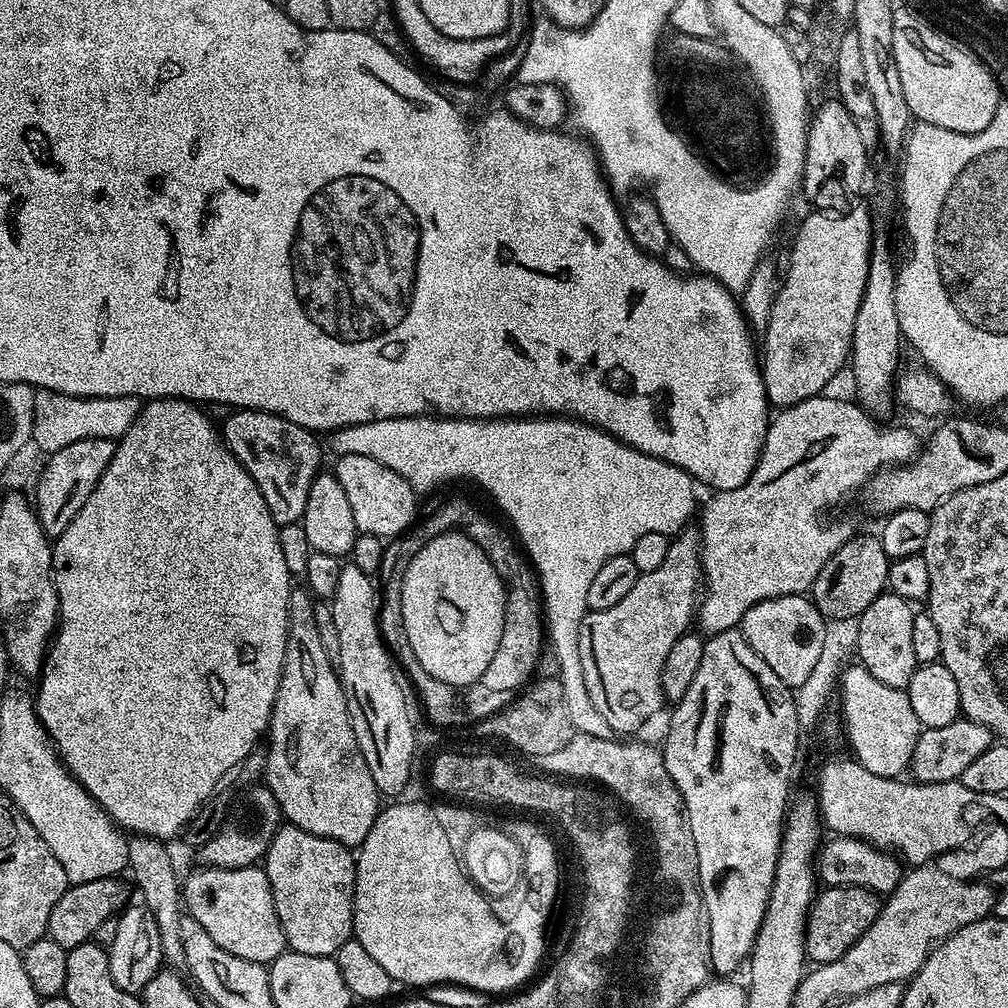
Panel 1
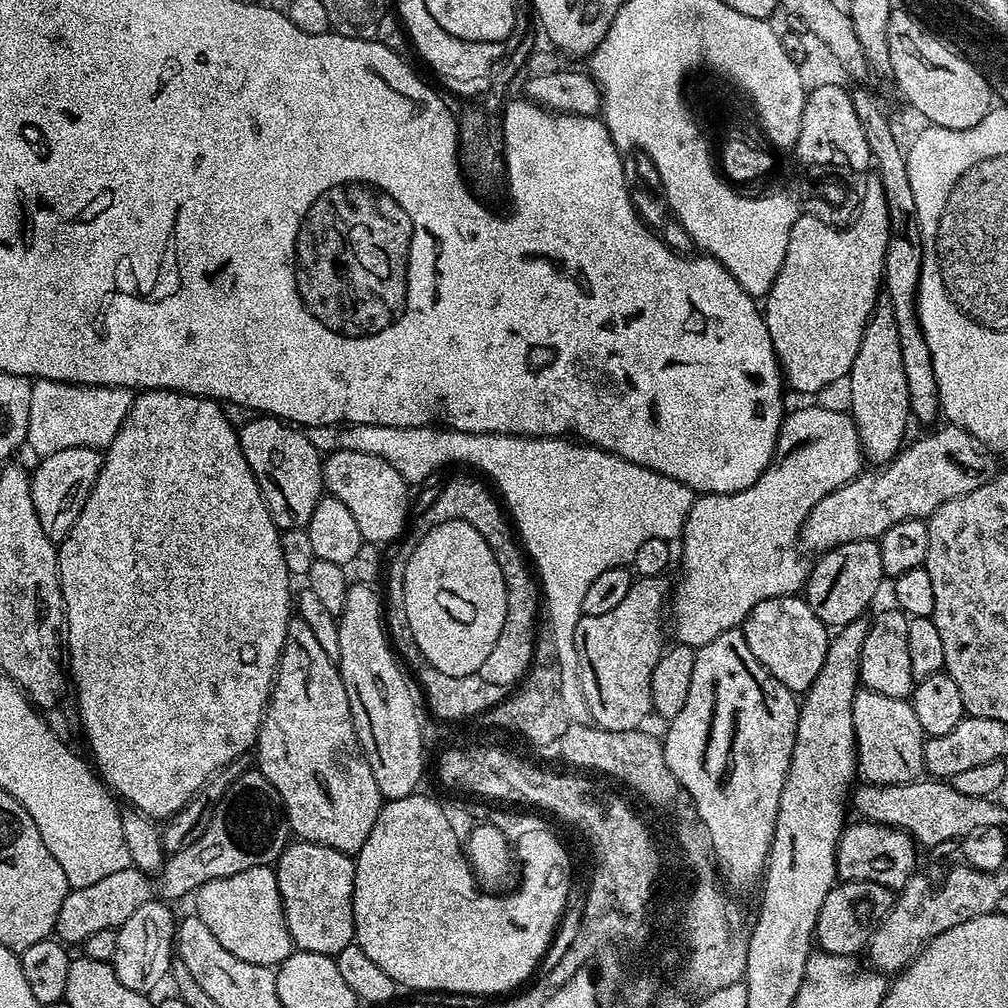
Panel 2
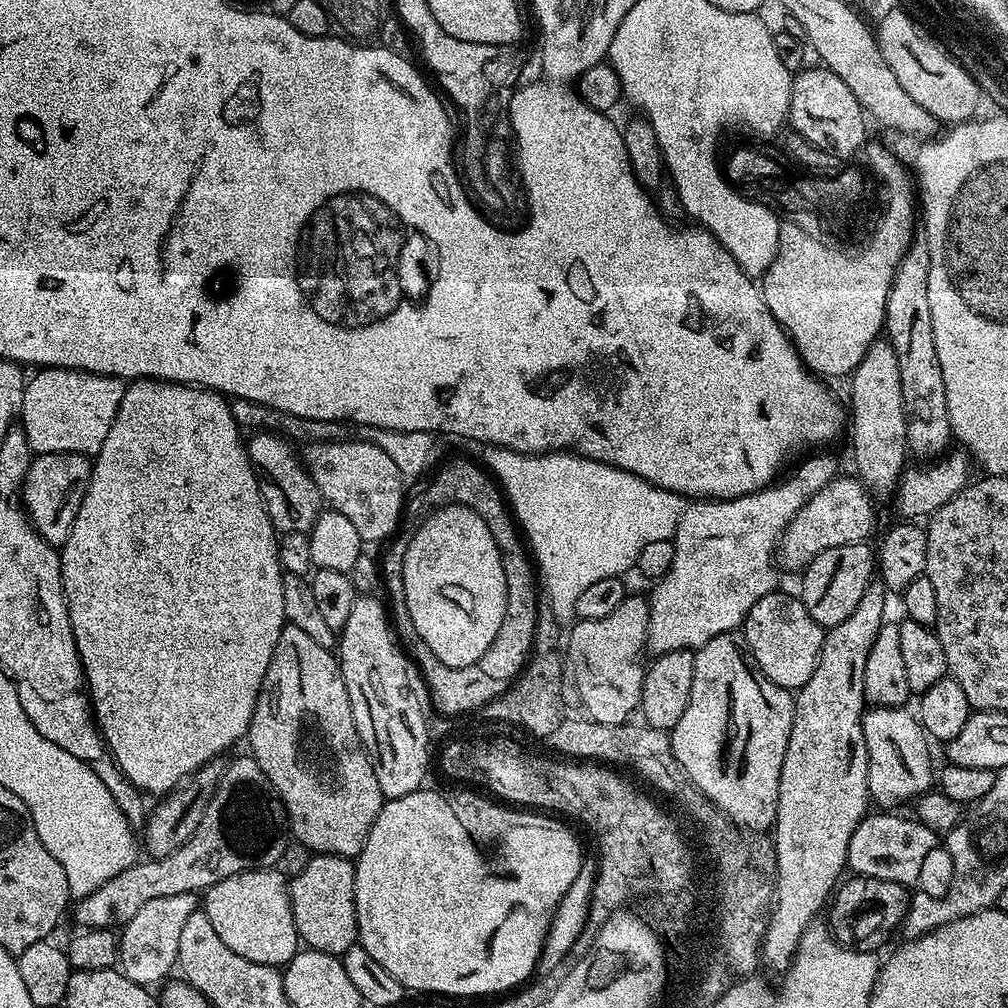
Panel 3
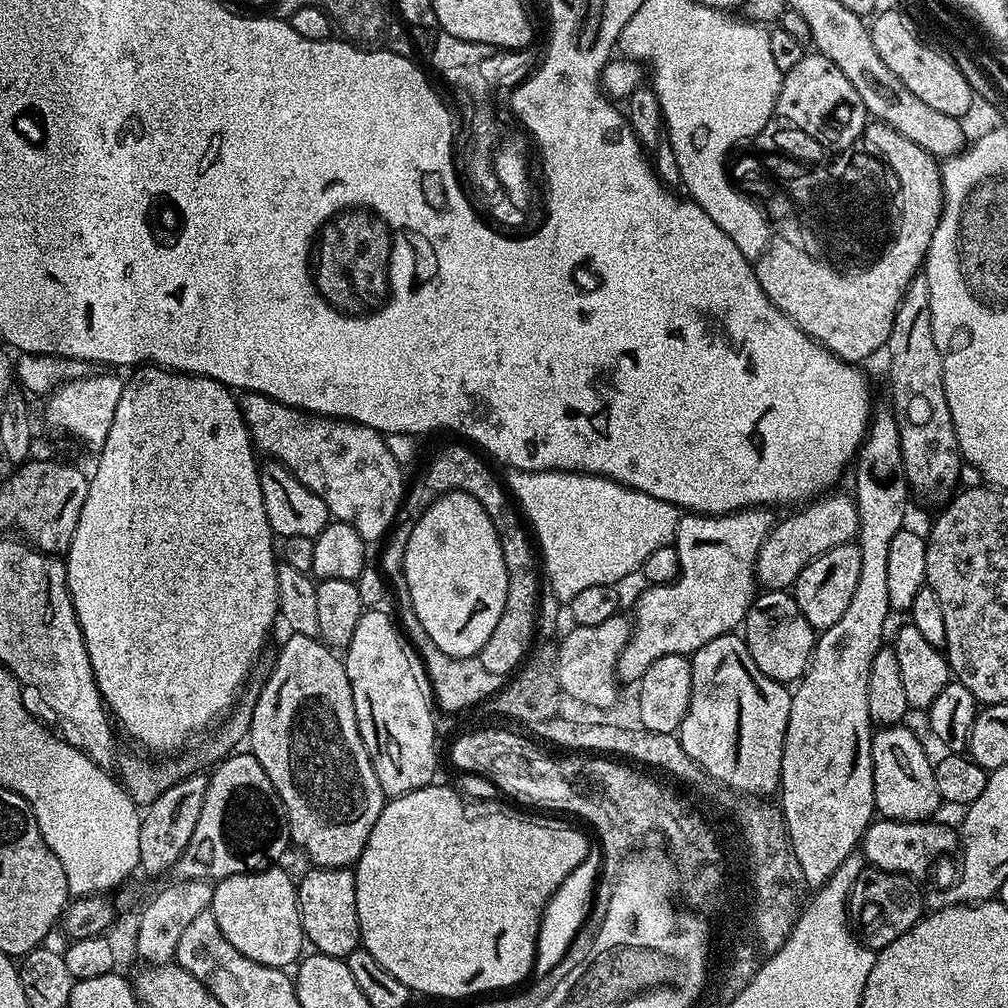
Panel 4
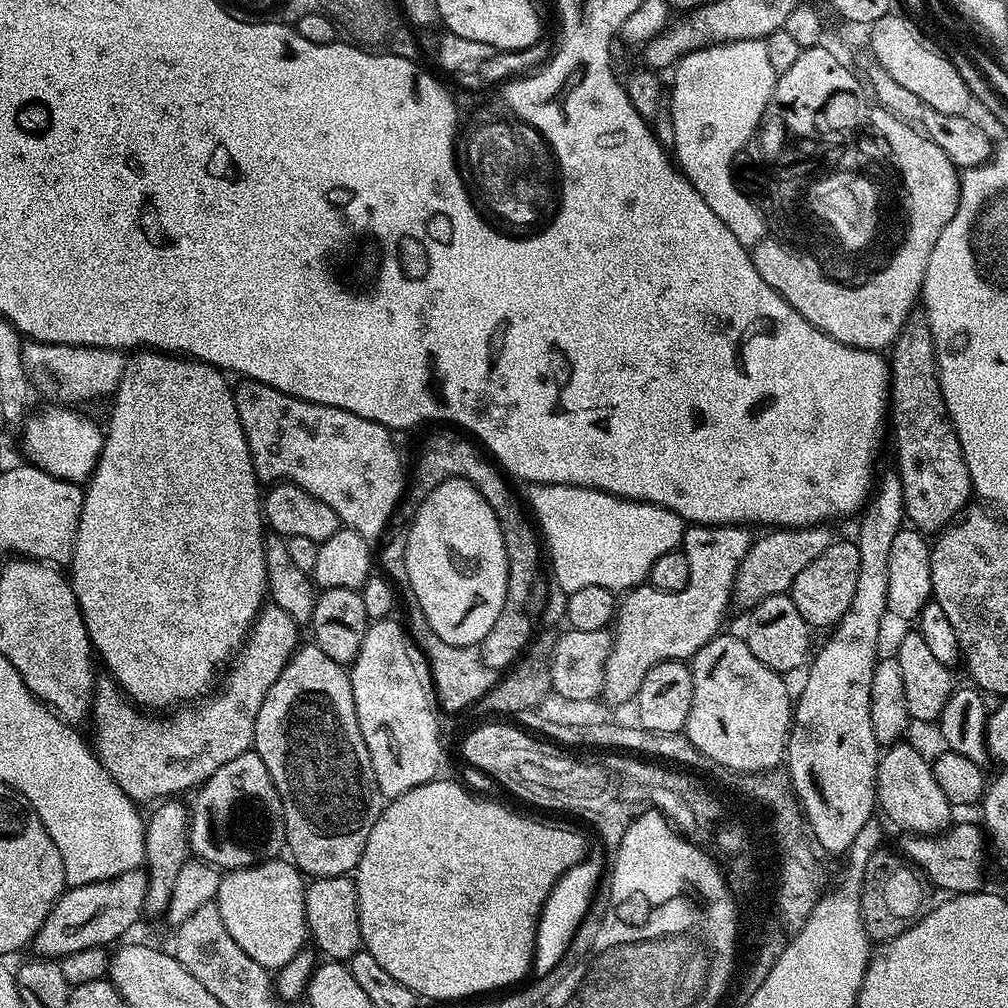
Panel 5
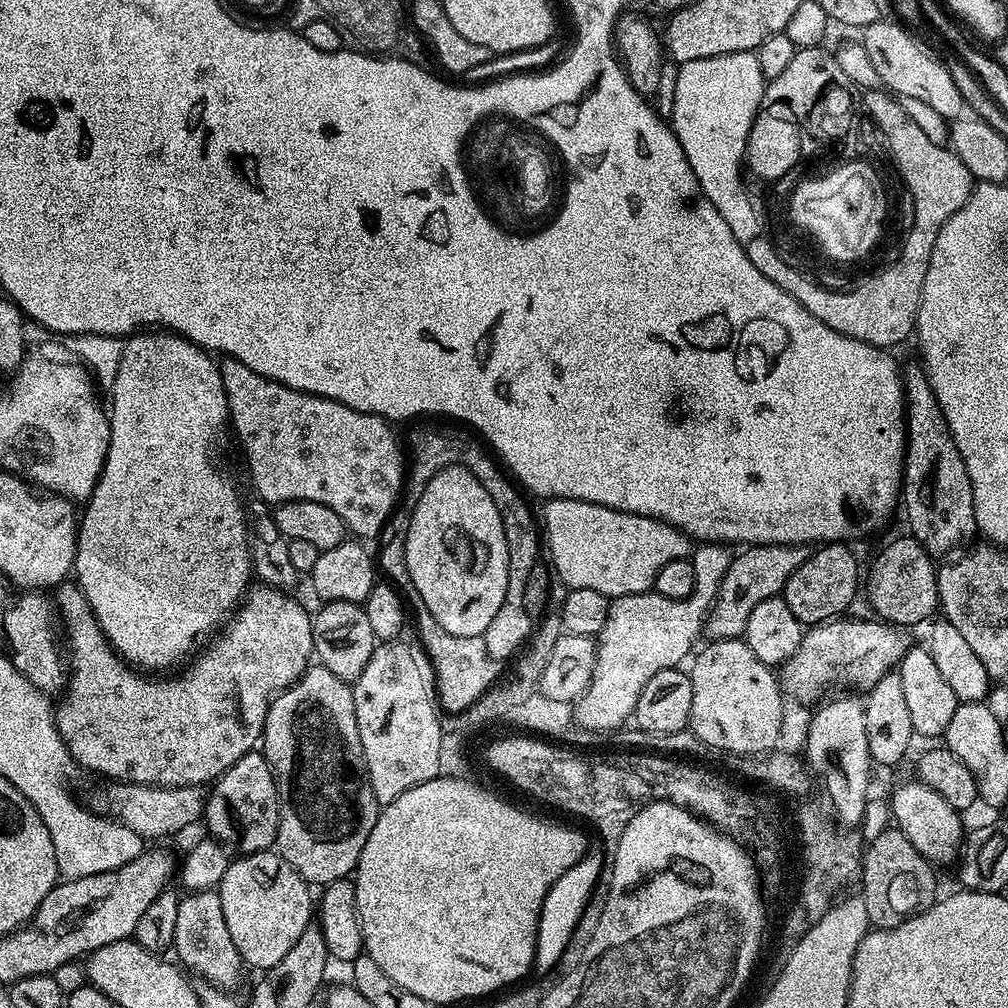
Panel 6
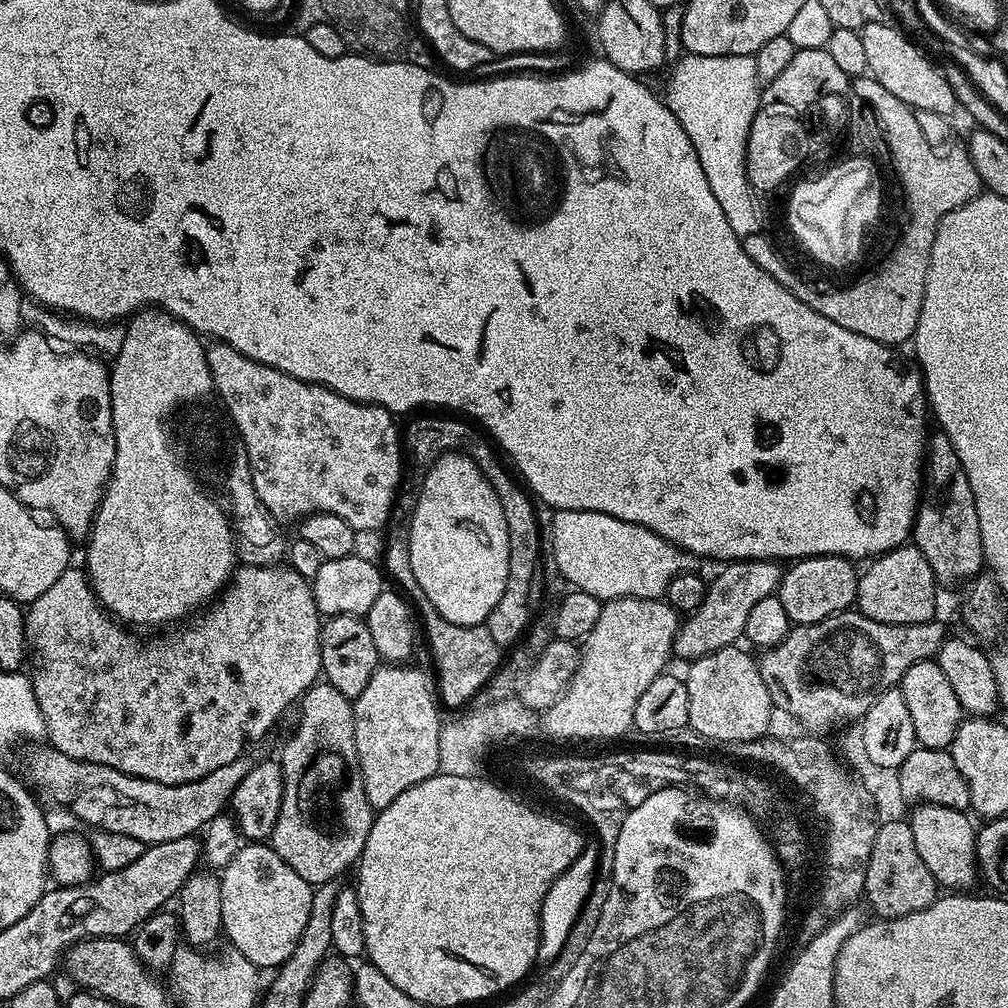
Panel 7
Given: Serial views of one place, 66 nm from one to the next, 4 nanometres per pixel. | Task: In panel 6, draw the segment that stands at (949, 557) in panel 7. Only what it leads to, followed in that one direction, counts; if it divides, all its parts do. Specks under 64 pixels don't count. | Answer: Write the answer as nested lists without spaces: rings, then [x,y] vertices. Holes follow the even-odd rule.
[[[916,363],[909,368],[905,367],[902,375],[904,407],[908,422],[902,512],[904,508],[904,516],[908,519],[907,531],[915,536],[928,555],[944,558],[955,553],[963,540],[971,541],[971,536],[975,537],[978,532],[974,518],[974,494],[970,474],[966,474],[966,462],[962,462],[962,454],[958,454],[954,434],[950,434],[950,426],[938,406],[938,398],[930,386],[928,373]]]

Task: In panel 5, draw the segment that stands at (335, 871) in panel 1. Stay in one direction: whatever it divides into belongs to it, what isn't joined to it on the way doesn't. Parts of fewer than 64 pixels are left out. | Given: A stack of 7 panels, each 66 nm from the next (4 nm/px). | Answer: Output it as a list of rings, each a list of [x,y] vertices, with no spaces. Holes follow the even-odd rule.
[[[351,875],[315,877],[304,889],[304,917],[308,923],[307,935],[311,943],[313,940],[317,944],[315,947],[321,957],[332,962],[347,962],[356,952],[361,951],[364,939],[360,933],[360,919],[358,918],[358,890],[355,879]]]

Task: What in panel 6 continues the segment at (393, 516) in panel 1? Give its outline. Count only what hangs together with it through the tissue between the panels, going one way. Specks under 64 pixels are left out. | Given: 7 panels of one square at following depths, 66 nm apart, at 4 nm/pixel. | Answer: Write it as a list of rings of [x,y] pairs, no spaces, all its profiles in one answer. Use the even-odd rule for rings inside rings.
[[[224,358],[219,361],[220,373],[222,374],[222,382],[226,390],[226,398],[228,399],[228,415],[230,417],[231,427],[240,435],[240,440],[244,443],[244,456],[248,459],[248,472],[252,475],[252,484],[256,487],[256,492],[261,496],[263,503],[268,506],[277,504],[285,504],[291,500],[305,500],[306,502],[318,502],[322,506],[326,506],[330,510],[334,510],[334,514],[338,514],[344,519],[345,529],[349,533],[360,536],[379,537],[380,532],[384,529],[384,525],[388,523],[394,509],[397,507],[398,501],[402,496],[402,489],[406,484],[406,460],[400,457],[400,448],[396,445],[396,436],[392,433],[393,425],[385,420],[383,416],[373,416],[371,412],[359,412],[350,406],[342,406],[342,402],[334,402],[330,398],[322,398],[315,396],[309,392],[299,392],[285,384],[274,382],[270,378],[266,378],[262,374],[258,374],[254,370],[250,370],[250,366],[246,366],[242,362],[231,358]]]

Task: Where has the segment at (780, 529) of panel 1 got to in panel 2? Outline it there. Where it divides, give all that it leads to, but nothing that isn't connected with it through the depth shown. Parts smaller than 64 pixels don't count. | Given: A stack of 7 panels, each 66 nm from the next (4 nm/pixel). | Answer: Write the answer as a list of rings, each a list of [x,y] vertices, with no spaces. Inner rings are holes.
[[[796,408],[785,415],[776,439],[776,453],[754,486],[734,494],[710,492],[697,495],[686,518],[682,537],[684,549],[678,552],[680,581],[674,584],[670,596],[670,628],[676,631],[675,643],[698,650],[704,644],[714,642],[718,634],[739,629],[758,602],[799,593],[807,585],[810,571],[809,557],[802,551],[800,528],[806,522],[810,510],[814,510],[814,506],[822,502],[826,494],[838,490],[860,475],[864,463],[858,430],[847,411],[839,412],[836,408]]]

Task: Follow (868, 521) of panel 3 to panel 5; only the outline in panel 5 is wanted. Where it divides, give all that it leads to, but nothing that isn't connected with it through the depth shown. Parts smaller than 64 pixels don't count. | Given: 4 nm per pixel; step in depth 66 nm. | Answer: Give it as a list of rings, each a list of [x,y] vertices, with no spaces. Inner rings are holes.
[[[814,524],[810,528],[777,528],[765,531],[765,536],[757,535],[734,578],[732,604],[750,610],[766,598],[785,595],[791,589],[794,578],[798,578],[798,574],[802,574],[802,570],[806,570],[806,566],[810,566],[822,550],[826,550],[826,546],[833,544],[834,535],[828,528],[831,527]]]

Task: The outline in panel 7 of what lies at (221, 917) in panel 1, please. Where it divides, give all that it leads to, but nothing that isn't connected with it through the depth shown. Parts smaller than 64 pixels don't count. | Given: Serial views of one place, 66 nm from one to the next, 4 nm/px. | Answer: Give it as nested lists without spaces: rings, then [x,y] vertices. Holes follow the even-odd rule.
[[[245,843],[222,868],[220,876],[222,932],[228,935],[227,943],[261,970],[279,968],[302,938],[306,918],[310,918],[313,891],[313,885],[298,878],[267,843]]]

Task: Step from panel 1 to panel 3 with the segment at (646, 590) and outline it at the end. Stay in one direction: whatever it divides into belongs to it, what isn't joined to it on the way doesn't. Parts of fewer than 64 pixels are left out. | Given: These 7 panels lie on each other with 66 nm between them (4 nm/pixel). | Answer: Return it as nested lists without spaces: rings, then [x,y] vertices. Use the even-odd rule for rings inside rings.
[[[625,595],[622,606],[606,614],[606,618],[577,619],[572,626],[572,633],[566,636],[566,660],[569,665],[572,663],[570,680],[576,683],[576,692],[588,711],[585,713],[603,724],[631,721],[632,711],[635,713],[639,709],[642,698],[648,642],[648,600]]]

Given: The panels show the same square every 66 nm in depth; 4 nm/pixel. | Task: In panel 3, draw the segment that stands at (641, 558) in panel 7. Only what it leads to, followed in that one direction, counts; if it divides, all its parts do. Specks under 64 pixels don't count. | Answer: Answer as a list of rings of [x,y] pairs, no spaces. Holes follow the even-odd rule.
[[[492,446],[485,452],[488,453],[483,463],[498,481],[514,513],[514,519],[526,537],[527,547],[538,569],[543,595],[548,598],[560,622],[571,621],[576,616],[578,597],[592,583],[611,576],[623,577],[627,568],[635,569],[638,554],[642,554],[646,542],[672,540],[678,530],[678,522],[682,522],[685,497],[670,490],[655,488],[650,482],[621,468],[567,450],[527,456],[525,452]]]

